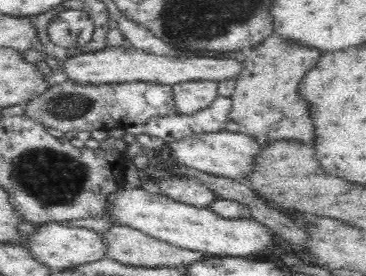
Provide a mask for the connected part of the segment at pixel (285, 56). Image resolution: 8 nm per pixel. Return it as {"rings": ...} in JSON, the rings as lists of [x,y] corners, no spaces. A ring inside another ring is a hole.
{"rings":[[[276,33],[269,35],[247,54],[244,71],[231,95],[228,121],[238,123],[241,132],[255,140],[262,135],[268,144],[288,140],[310,145],[314,141],[314,129],[308,109],[298,97],[298,89],[300,81],[318,63],[318,59],[320,53],[316,49],[300,49],[288,41],[284,43]]]}

